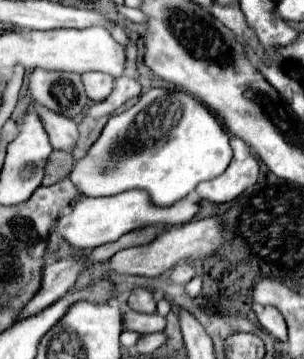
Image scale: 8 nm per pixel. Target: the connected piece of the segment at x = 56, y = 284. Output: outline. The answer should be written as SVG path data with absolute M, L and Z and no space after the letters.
M66 258L54 264L48 264L42 274L42 286L34 294L34 298L22 308L22 312L16 316L16 322L30 318L30 314L36 314L44 310L46 306L60 300L76 282L78 274L82 270L82 262L74 258Z

